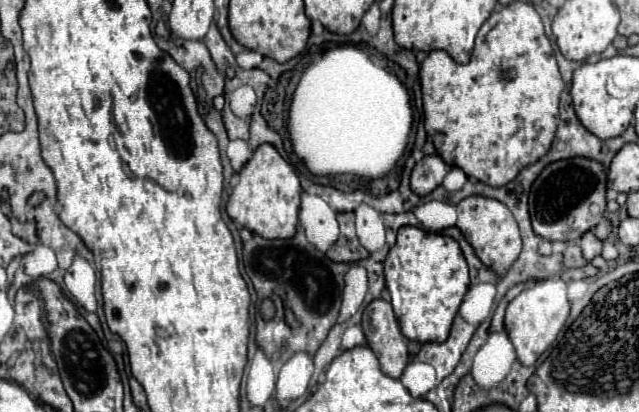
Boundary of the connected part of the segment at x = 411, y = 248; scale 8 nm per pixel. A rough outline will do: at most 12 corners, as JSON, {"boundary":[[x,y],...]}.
{"boundary":[[403,226],[385,282],[405,338],[447,340],[469,288],[451,236]]}

